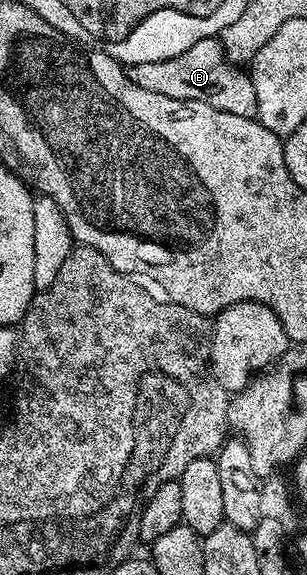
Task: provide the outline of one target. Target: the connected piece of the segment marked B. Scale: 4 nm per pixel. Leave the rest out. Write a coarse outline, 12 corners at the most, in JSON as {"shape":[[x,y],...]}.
{"shape":[[218,37],[132,66],[149,92],[255,118],[250,73]]}

